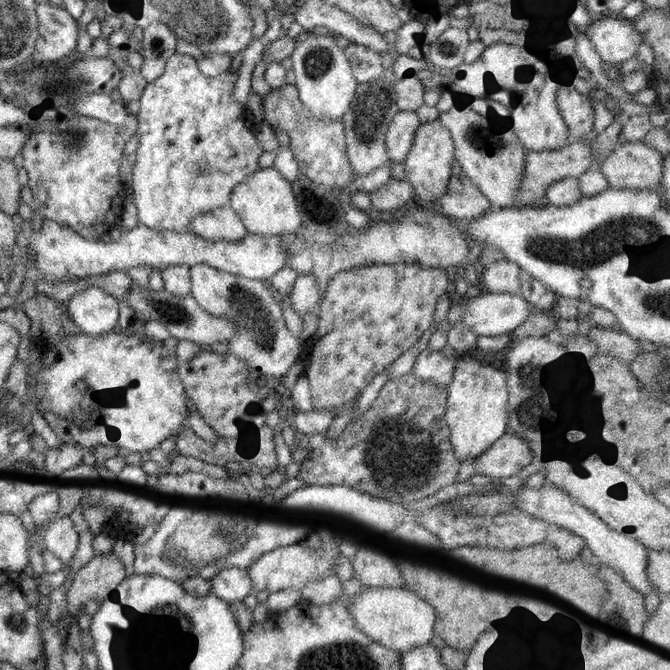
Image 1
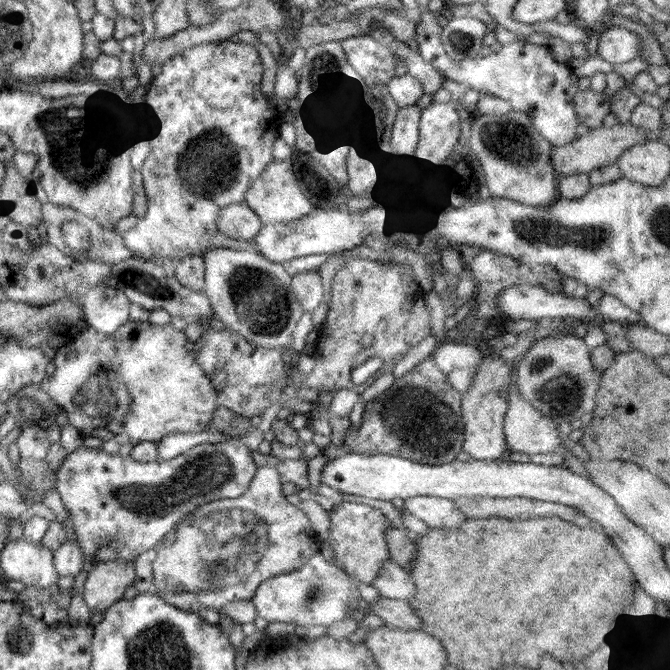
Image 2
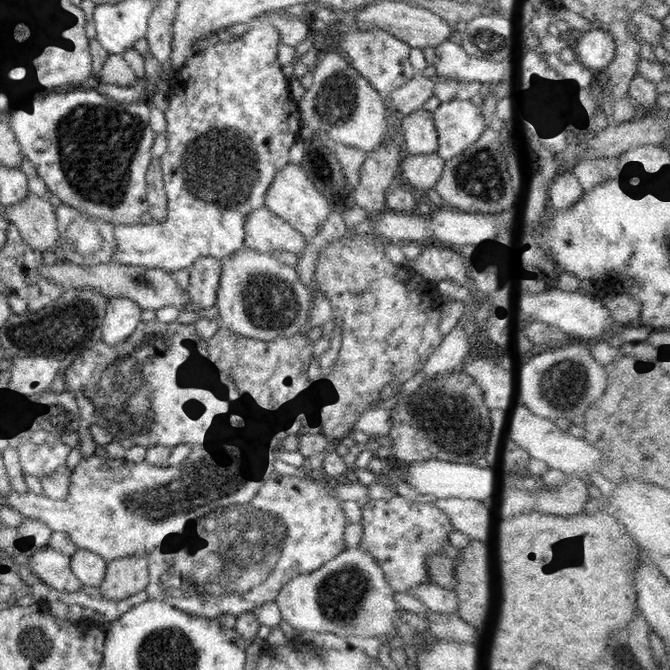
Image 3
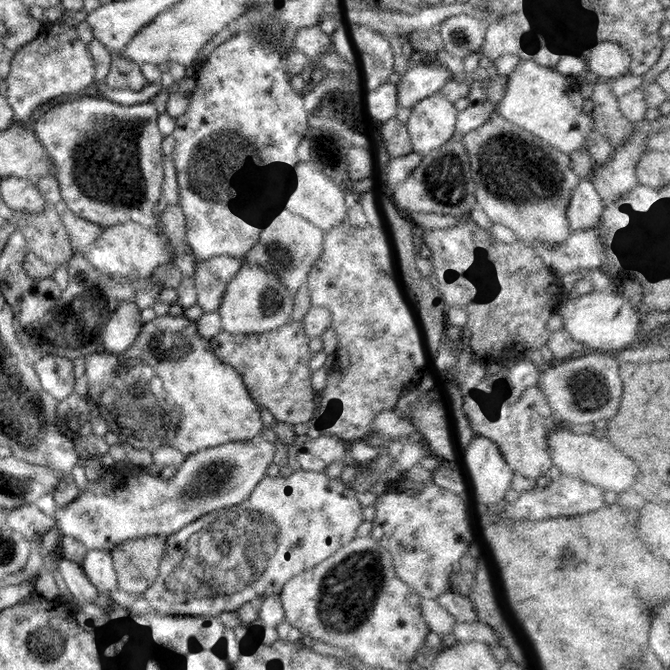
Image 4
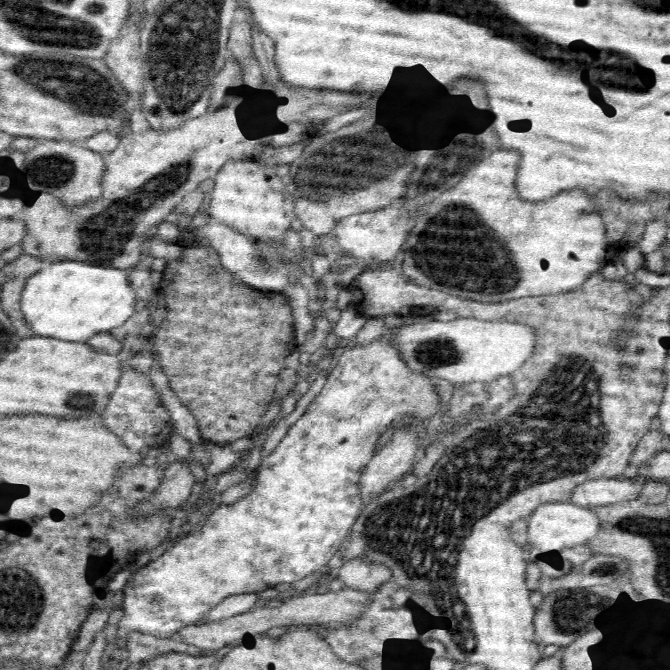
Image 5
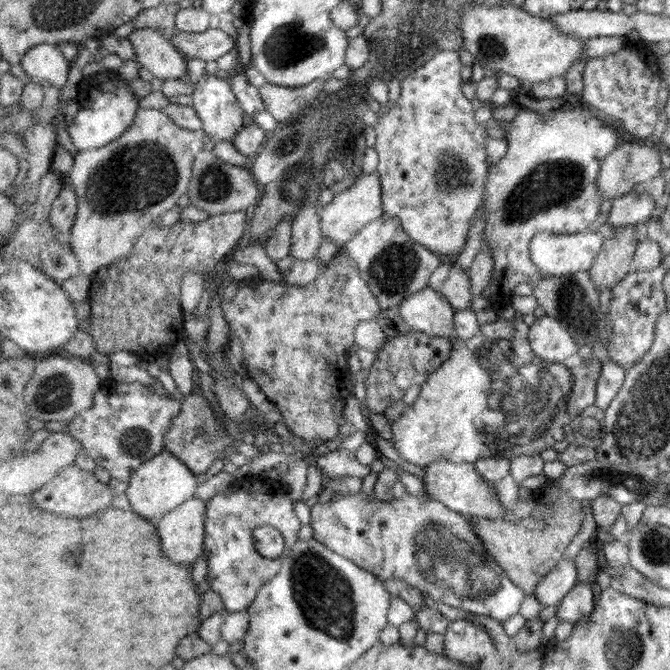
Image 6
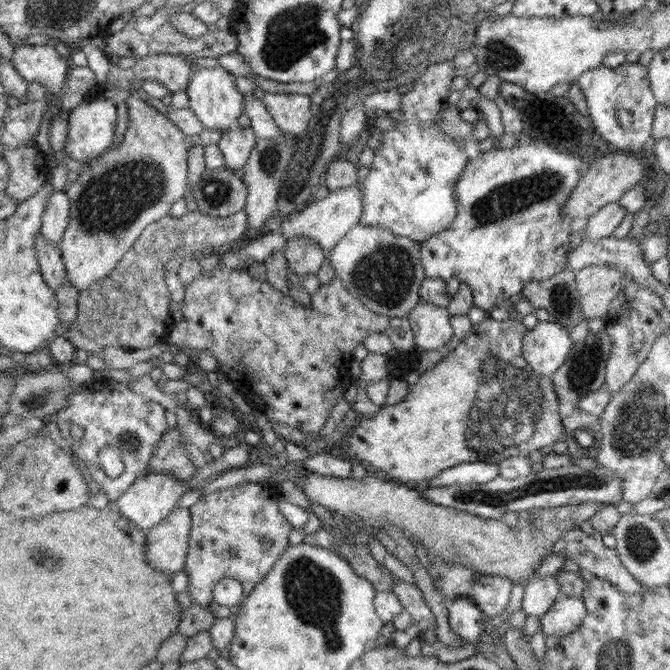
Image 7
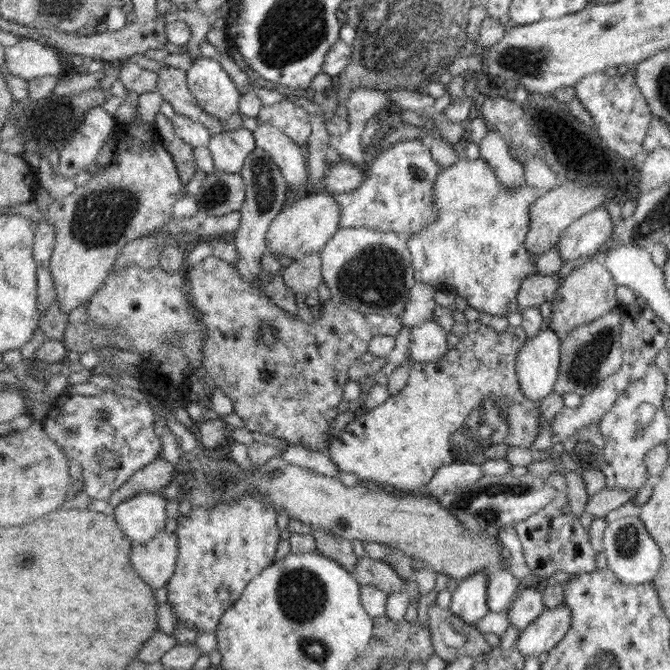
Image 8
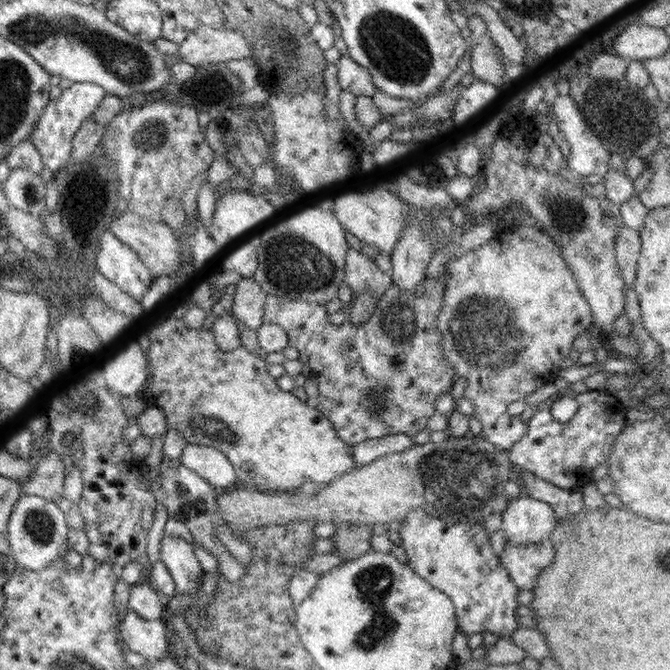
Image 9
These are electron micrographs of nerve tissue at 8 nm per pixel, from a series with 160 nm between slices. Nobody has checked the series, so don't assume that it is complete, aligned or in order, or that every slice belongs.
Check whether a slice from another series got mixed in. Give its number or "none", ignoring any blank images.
5

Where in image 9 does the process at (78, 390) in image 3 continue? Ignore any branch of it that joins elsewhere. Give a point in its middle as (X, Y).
(220, 399)

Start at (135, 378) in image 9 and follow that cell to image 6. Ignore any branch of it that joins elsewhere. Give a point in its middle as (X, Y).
(547, 340)

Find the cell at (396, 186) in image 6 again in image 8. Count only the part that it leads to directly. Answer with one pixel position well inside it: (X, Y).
(396, 197)

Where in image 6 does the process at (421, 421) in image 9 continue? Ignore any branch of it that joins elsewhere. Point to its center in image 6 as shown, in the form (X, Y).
(295, 339)

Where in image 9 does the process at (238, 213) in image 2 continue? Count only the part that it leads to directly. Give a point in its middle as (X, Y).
(304, 253)

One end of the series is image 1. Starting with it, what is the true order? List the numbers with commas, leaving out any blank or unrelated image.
1, 2, 3, 4, 6, 7, 8, 9

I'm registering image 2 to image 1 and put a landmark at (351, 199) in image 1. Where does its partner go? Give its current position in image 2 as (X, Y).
(353, 191)

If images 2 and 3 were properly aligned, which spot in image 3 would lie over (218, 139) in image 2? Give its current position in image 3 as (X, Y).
(225, 139)

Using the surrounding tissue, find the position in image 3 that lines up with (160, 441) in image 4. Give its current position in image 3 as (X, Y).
(162, 443)

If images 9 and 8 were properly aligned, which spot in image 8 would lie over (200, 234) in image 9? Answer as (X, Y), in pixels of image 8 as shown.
(481, 217)

